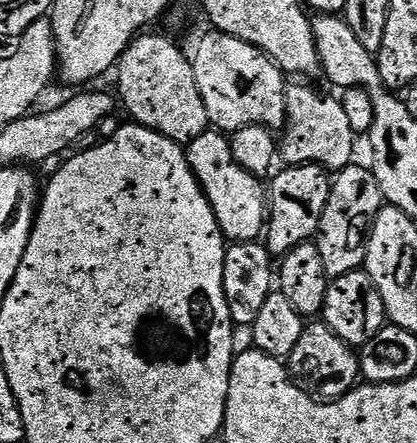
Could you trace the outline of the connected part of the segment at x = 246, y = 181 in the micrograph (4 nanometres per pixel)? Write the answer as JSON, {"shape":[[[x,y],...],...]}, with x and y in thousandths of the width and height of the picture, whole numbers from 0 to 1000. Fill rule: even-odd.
{"shape":[[[499,296],[446,321],[444,343],[487,436],[511,467],[511,485],[537,537],[554,549],[621,544],[640,494],[635,418],[559,359],[552,316],[532,298]]]}

